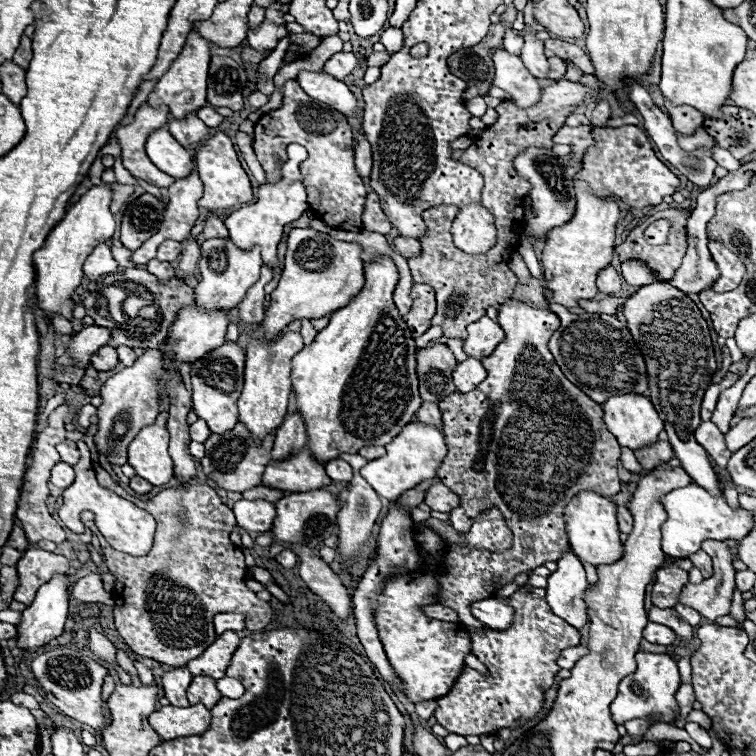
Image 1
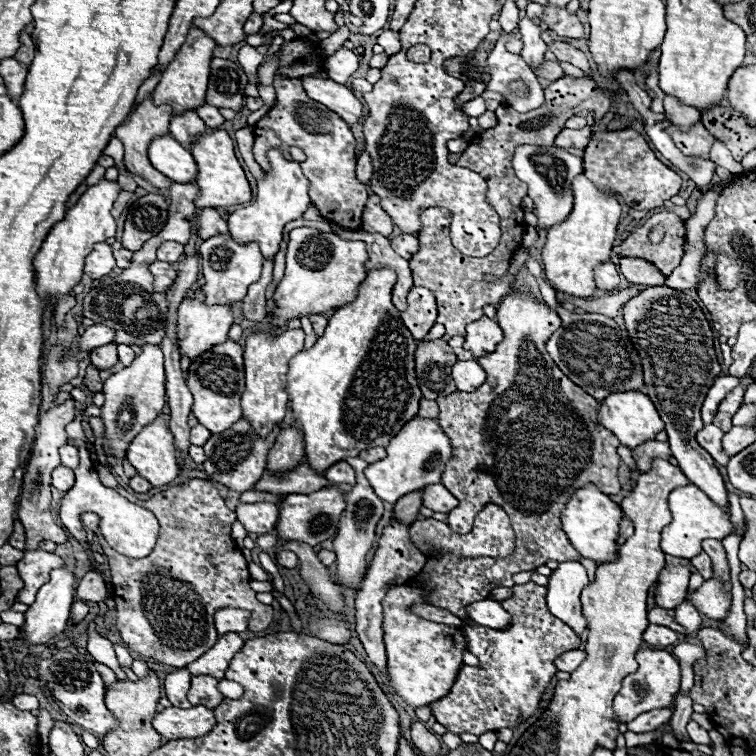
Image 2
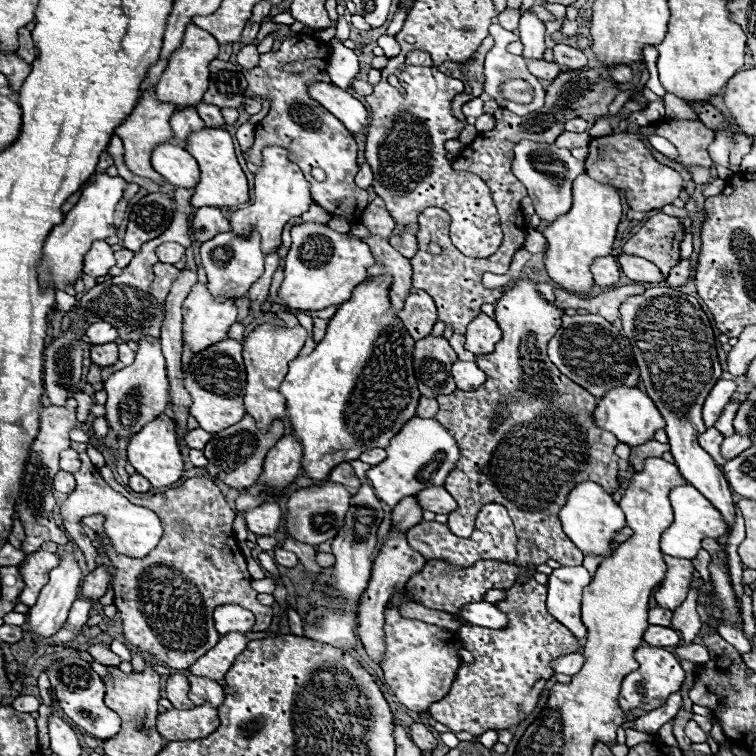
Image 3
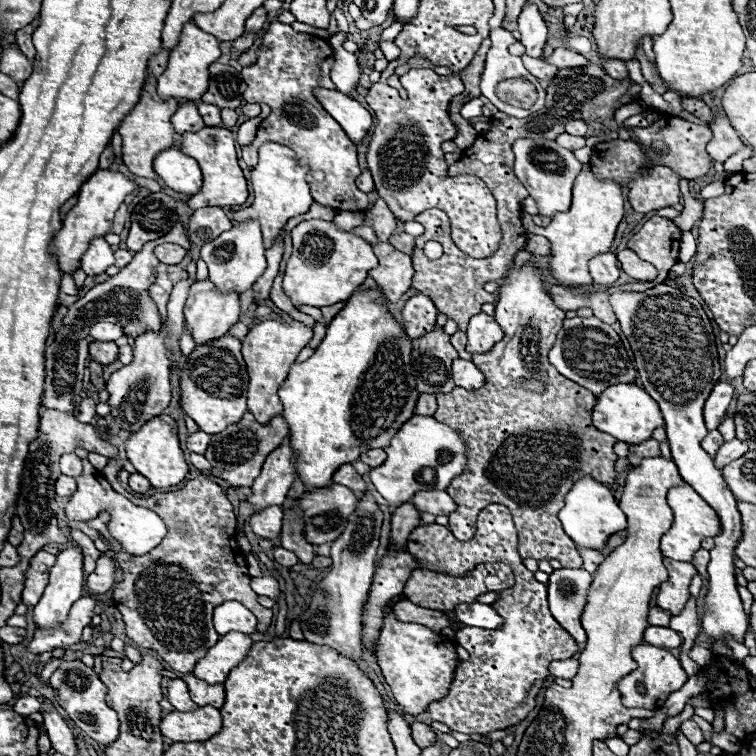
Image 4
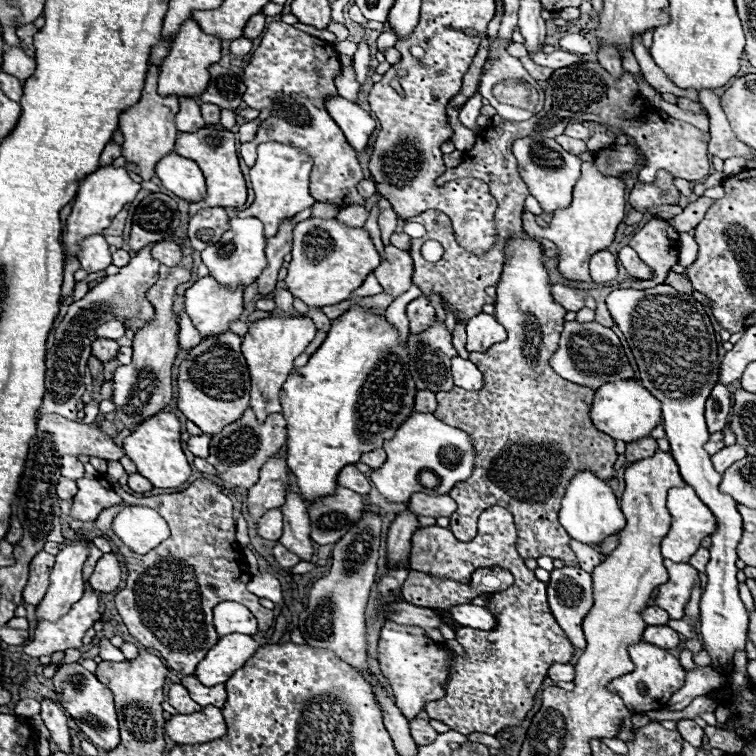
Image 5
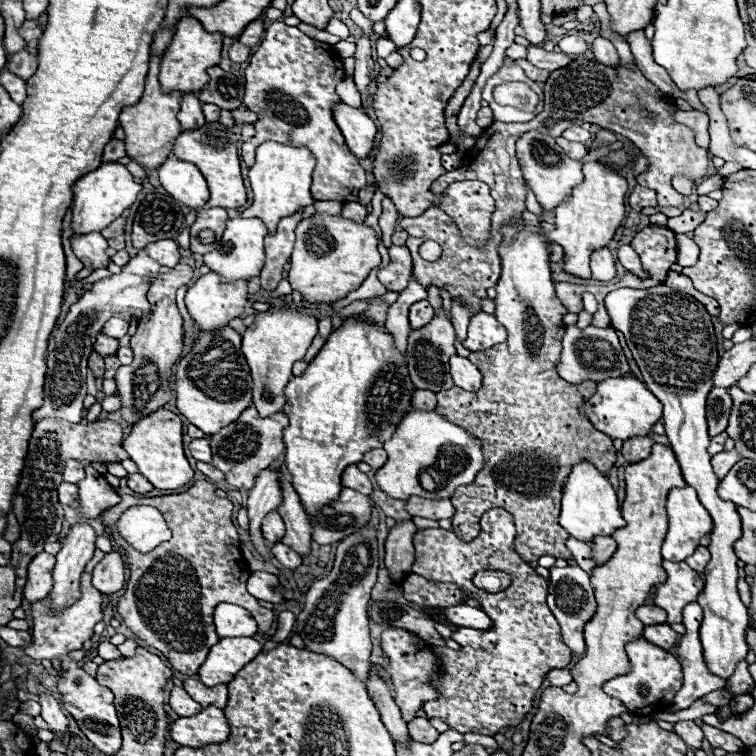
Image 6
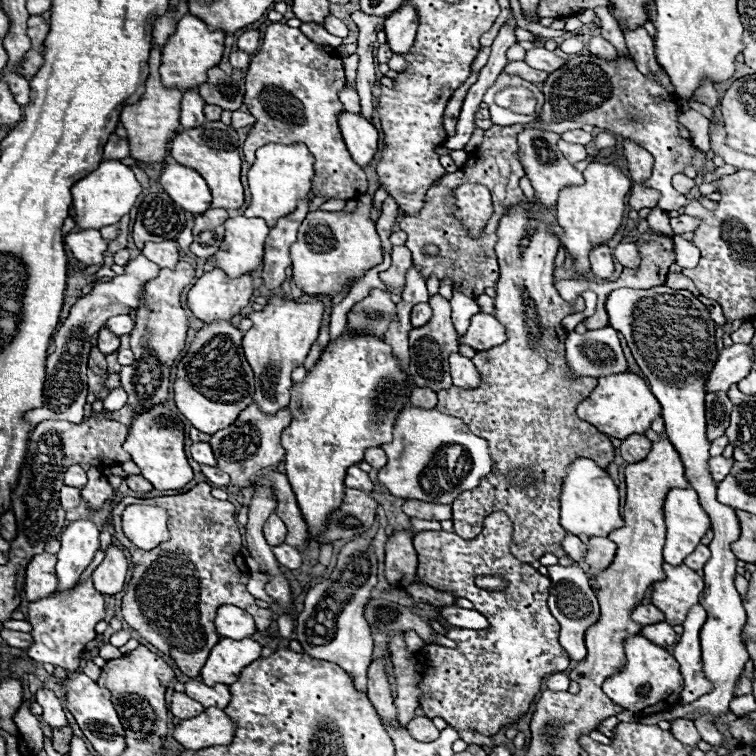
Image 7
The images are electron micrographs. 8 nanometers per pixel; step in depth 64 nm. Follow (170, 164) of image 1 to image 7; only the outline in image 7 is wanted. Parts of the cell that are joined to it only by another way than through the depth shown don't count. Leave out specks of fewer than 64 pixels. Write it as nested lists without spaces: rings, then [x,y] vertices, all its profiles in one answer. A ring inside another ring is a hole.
[[[168,160],[168,164],[164,166],[160,184],[166,190],[166,194],[186,212],[202,214],[208,210],[208,204],[212,202],[204,178],[196,174],[192,168],[176,164],[174,160]]]

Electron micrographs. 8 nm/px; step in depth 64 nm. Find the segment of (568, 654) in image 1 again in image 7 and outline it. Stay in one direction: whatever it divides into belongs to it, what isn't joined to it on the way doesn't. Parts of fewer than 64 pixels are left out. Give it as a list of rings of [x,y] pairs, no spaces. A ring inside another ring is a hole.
[[[556,672],[556,674],[550,674],[548,676],[548,682],[546,686],[550,690],[568,690],[568,684],[570,684],[570,678],[566,672]]]

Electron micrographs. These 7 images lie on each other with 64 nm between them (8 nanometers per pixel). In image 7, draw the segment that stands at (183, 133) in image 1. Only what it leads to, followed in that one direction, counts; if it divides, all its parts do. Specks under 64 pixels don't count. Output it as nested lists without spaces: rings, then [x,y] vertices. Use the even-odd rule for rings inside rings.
[[[186,90],[182,98],[182,112],[180,112],[180,124],[182,128],[196,128],[196,124],[204,124],[204,100],[200,98],[198,92]]]

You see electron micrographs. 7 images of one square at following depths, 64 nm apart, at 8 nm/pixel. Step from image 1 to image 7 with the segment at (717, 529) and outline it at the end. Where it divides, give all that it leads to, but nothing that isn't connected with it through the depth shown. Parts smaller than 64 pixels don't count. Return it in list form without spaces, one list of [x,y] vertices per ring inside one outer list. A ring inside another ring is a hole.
[[[672,488],[664,502],[666,540],[663,559],[668,564],[682,564],[710,528],[710,518],[698,502],[694,488]]]

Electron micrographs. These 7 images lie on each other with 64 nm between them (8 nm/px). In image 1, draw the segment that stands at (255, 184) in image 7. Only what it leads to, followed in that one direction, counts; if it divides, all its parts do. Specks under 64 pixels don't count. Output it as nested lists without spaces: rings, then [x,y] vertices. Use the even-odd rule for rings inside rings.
[[[288,162],[282,164],[282,180],[276,182],[276,184],[264,184],[260,186],[258,190],[258,200],[250,206],[244,206],[236,212],[232,212],[224,224],[230,232],[230,240],[238,246],[238,248],[252,248],[252,246],[260,246],[262,250],[262,260],[264,264],[268,264],[274,274],[278,274],[278,266],[280,266],[280,260],[278,260],[278,252],[276,252],[276,246],[282,238],[282,228],[292,222],[292,220],[298,220],[302,216],[304,210],[308,210],[308,202],[306,202],[306,190],[304,190],[304,184],[300,180],[300,172],[298,172],[298,166],[290,166]]]

